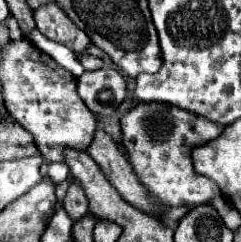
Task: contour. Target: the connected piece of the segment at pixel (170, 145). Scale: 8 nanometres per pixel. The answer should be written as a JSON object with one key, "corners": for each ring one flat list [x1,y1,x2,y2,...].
{"corners":[[139,104,121,118,123,146,129,152,137,178,149,188,149,192,169,206,199,206,217,196,213,180,197,174,191,162,191,148,207,144,221,134,221,124,211,124,203,116,183,112,169,104]]}

